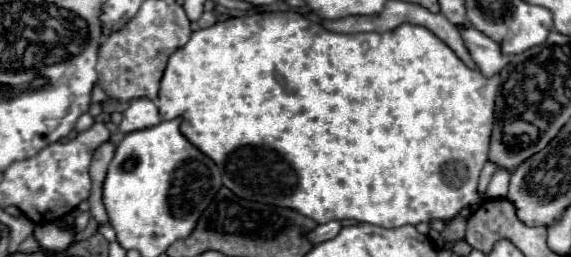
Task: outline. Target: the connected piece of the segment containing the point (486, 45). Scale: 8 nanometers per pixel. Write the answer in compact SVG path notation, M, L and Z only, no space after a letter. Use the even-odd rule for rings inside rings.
M459 25L459 31L461 31L465 47L469 49L471 59L475 61L475 65L485 77L493 77L509 63L509 57L501 53L499 45L487 39L487 35L483 35L481 31L475 31L475 27Z

